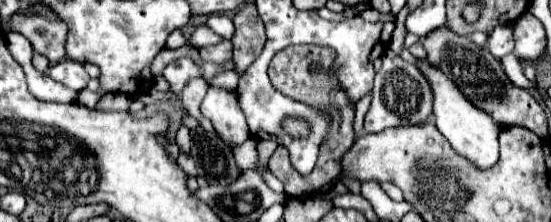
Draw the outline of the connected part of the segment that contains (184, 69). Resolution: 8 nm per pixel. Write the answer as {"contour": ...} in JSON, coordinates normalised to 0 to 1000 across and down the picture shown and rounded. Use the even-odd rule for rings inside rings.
{"contour":[[[328,257],[328,266],[310,275],[310,284],[299,302],[296,347],[310,374],[310,410],[328,419],[332,383],[339,374],[339,356],[347,356],[347,347],[365,347],[365,320],[361,320],[361,302],[358,302],[347,266]]]}

